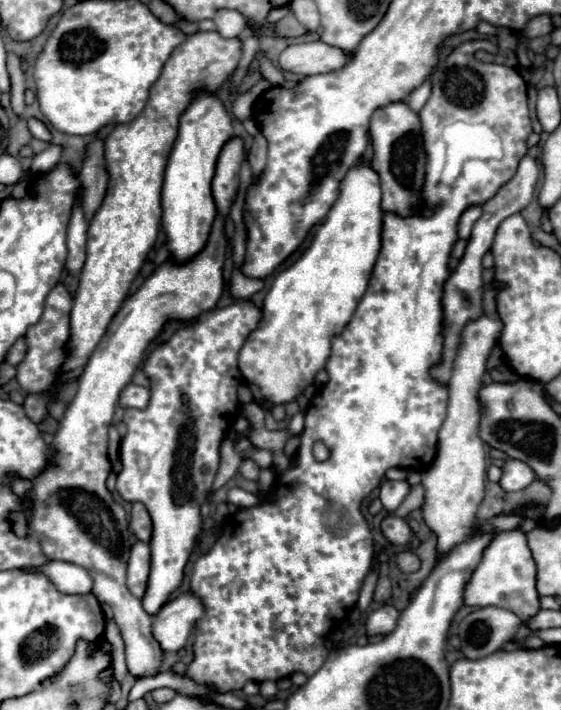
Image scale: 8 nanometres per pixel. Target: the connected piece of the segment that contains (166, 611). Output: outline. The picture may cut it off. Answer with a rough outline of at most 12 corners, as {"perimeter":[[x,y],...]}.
{"perimeter":[[184,593],[164,603],[152,623],[162,651],[180,651],[202,615]]}

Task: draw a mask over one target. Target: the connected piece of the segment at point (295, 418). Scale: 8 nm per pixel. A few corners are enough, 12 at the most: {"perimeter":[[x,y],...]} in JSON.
{"perimeter":[[298,411],[288,419],[286,431],[300,435],[304,413]]}

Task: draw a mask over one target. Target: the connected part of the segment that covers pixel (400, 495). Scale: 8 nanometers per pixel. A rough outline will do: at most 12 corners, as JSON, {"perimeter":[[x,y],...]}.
{"perimeter":[[382,481],[380,501],[392,513],[410,493],[406,481]]}

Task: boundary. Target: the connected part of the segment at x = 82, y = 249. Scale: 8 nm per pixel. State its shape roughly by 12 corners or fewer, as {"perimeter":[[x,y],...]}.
{"perimeter":[[82,205],[72,211],[68,227],[70,275],[80,275],[86,259],[88,223]]}

